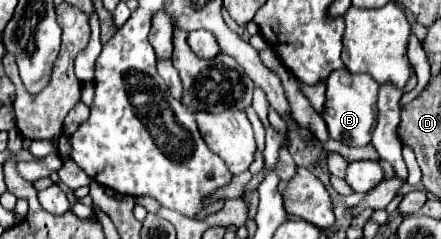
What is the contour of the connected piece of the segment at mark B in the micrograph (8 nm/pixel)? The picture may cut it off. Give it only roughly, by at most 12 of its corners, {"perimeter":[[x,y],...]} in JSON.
{"perimeter":[[345,67],[327,79],[331,139],[371,143],[379,85]]}

